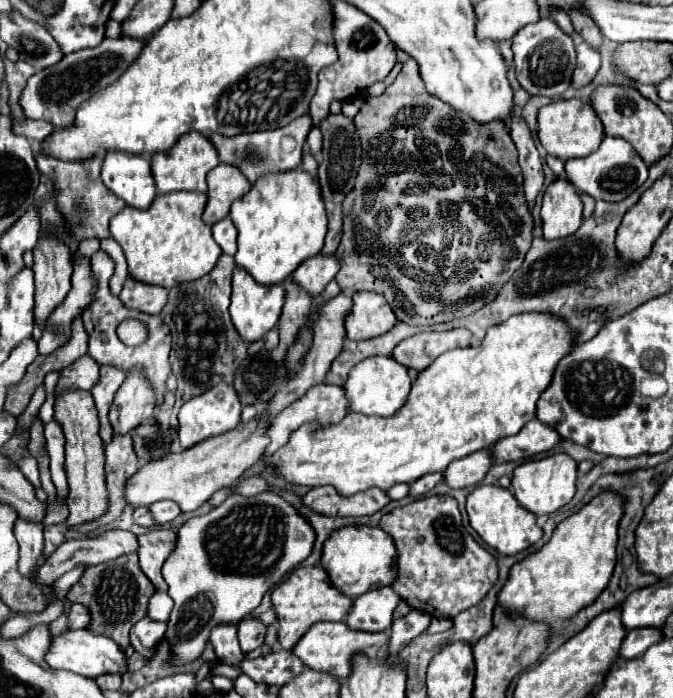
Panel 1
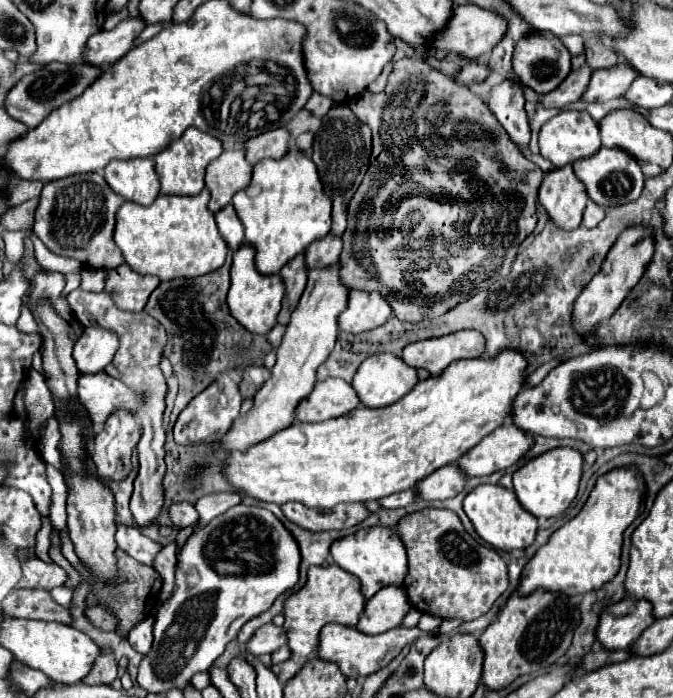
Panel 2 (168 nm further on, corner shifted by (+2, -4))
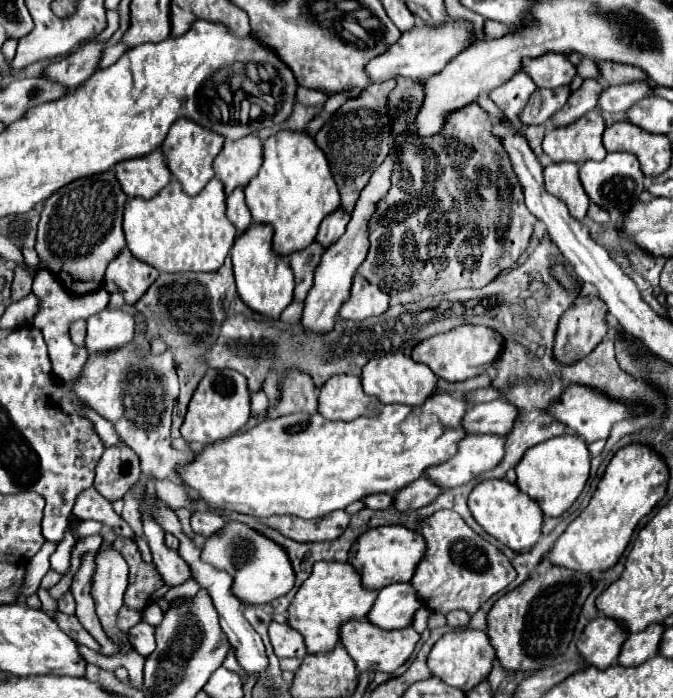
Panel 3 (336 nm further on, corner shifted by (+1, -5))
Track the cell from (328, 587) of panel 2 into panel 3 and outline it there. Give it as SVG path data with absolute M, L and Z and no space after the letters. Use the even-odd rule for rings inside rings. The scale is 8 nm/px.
M315 562L309 578L301 584L289 606L287 624L301 632L309 654L331 652L339 640L339 628L353 618L365 618L375 598L377 592L363 588L359 574L349 562Z

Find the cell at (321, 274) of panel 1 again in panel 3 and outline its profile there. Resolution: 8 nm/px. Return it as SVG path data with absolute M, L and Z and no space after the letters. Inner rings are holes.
M339 206L335 212L331 212L323 222L321 222L321 228L319 228L319 234L317 234L317 242L323 244L325 248L331 246L333 242L339 240L339 236L343 236L345 228L347 228L347 222L349 222L351 214Z

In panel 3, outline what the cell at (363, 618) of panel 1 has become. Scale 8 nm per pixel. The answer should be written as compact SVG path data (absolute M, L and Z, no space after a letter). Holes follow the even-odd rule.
M409 582L391 584L379 592L367 618L383 630L397 630L411 626L413 616L421 606L423 600Z

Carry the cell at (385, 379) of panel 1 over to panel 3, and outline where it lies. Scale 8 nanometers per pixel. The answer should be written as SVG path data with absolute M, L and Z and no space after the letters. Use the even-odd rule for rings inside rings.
M397 352L397 354L385 354L381 358L373 358L365 364L361 374L363 390L369 396L377 396L383 404L409 404L419 406L429 396L437 392L439 376L433 374L433 370L421 362L415 362L413 358Z

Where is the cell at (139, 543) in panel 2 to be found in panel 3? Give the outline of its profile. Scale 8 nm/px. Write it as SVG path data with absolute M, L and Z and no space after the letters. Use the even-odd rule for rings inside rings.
M93 486L77 494L77 500L73 506L73 516L79 520L103 522L107 528L115 528L115 532L119 536L135 538L129 524L125 524L125 520L119 514L115 514L111 504Z

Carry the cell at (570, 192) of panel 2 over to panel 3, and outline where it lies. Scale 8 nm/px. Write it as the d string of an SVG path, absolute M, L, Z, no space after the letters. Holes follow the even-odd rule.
M557 162L545 166L545 184L553 196L567 204L569 212L577 220L585 218L589 198L579 182L579 166L575 162Z

